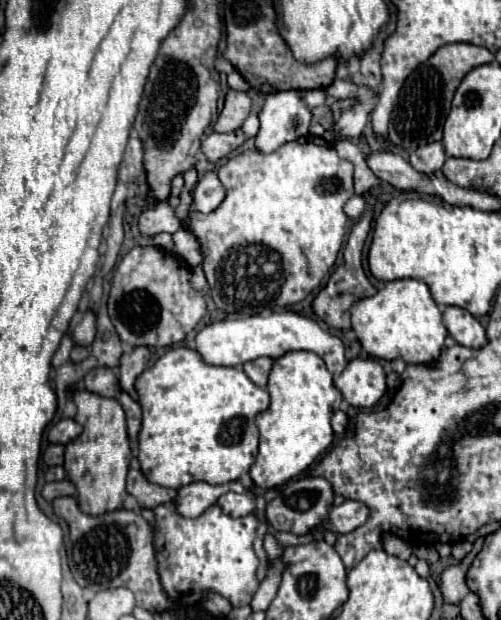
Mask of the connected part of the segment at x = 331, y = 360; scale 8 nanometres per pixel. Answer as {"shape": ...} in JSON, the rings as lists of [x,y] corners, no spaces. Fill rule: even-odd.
{"shape":[[[263,309],[248,317],[248,319],[226,319],[212,325],[206,325],[196,335],[196,351],[208,365],[244,365],[246,361],[252,361],[256,357],[272,357],[278,359],[286,351],[312,351],[320,355],[328,371],[332,375],[340,375],[344,371],[344,345],[342,341],[324,331],[316,321],[296,315],[292,311],[277,312],[271,309]]]}

